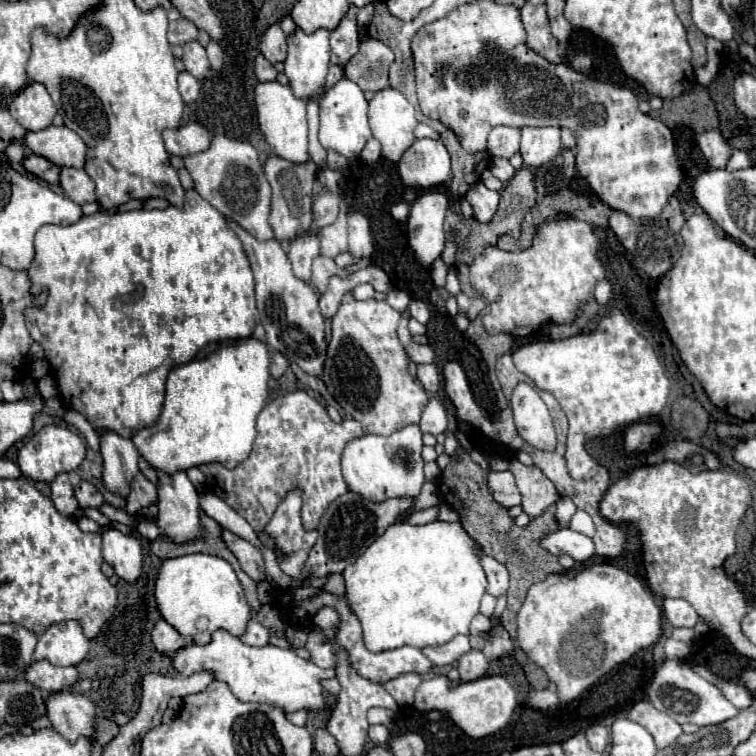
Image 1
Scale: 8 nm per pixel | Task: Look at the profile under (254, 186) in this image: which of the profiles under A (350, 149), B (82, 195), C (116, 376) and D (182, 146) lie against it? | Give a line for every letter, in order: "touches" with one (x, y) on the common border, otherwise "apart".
A: apart
B: apart
C: touches (209, 203)
D: touches (200, 151)

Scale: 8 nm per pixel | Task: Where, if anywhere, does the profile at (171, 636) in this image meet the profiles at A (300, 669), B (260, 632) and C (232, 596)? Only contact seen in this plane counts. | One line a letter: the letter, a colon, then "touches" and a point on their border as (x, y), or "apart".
A: touches (179, 649)
B: apart
C: touches (175, 629)

